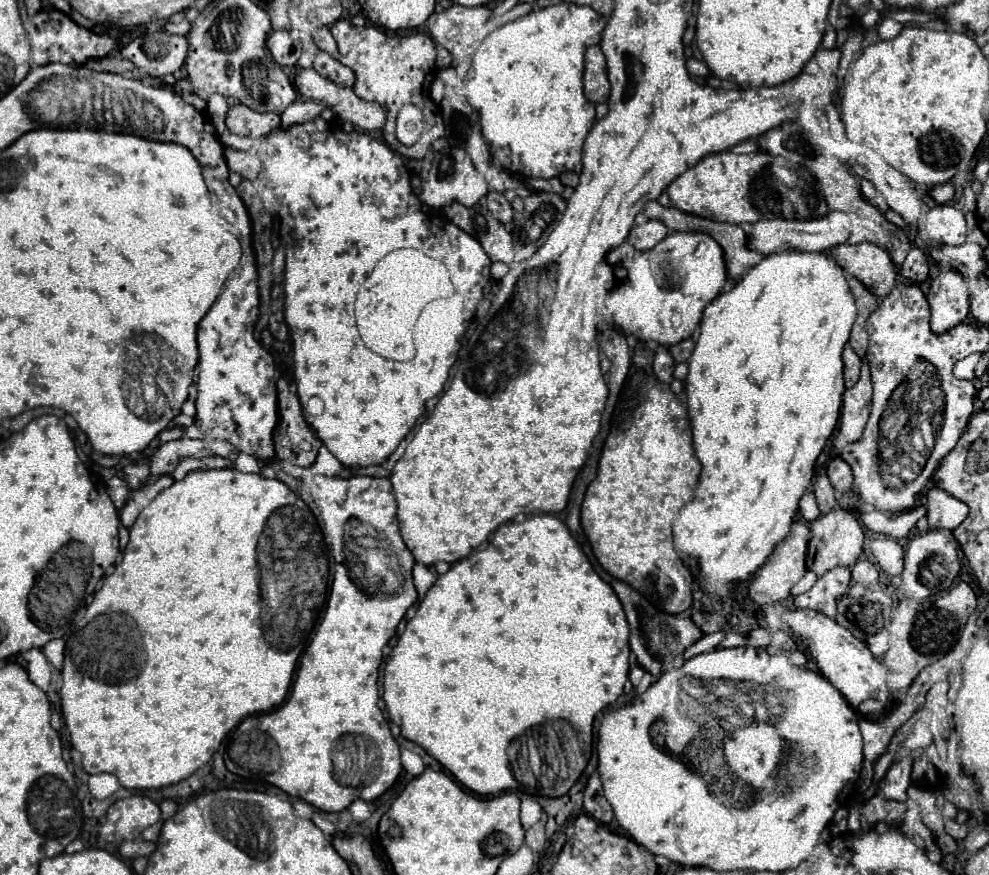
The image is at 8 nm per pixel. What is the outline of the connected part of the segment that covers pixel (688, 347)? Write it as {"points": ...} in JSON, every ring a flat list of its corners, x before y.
{"points":[[688,336,688,338,672,344,668,350,670,350,672,356,676,358,676,362,688,362,688,358,690,358,690,354,692,354,692,350,694,350,694,338]]}

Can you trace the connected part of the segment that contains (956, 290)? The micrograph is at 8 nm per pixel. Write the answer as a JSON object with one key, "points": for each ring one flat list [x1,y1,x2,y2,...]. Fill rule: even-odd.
{"points":[[948,270,942,272,930,286,930,294,926,296,930,306,930,328,934,334,944,334,958,324,964,324,968,318,968,284,962,274]]}

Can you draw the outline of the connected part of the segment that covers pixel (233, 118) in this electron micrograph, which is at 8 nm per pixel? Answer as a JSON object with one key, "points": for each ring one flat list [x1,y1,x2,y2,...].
{"points":[[242,102,230,106,230,110,228,110,228,128,236,134,258,138,258,136,266,136,266,134,274,132,278,128,278,124,280,124,278,114,272,114,272,112,260,114,256,110,252,110,250,106,244,106]]}

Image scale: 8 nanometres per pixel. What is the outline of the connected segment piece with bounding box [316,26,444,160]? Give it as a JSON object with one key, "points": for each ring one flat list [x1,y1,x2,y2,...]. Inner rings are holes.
{"points":[[320,26,316,32,316,42,320,46,320,50,328,52,332,58,336,58,338,62,346,64,352,72,354,72,354,82,352,82,352,92,366,100,366,102,378,102,380,106,386,108,386,120,382,126,382,136,384,142,398,154,406,156,406,158,414,158,414,160,424,160,426,154,430,152,430,144,440,138,444,134,444,126,440,124,440,110,438,104,432,100,430,96,430,86,434,80,434,64,436,64,436,56,438,56,438,48,436,42,432,42,430,36,426,34,412,34,412,36,390,36,386,32,382,32,376,26,362,26,358,28,356,34,356,46,342,56,336,48,336,42,328,30,328,26],[404,104,416,104,420,106,420,110,424,112,426,118,426,132,424,138,420,142,414,144,414,148,406,148,402,146,398,140,394,140,394,118,396,112,404,106]]}

